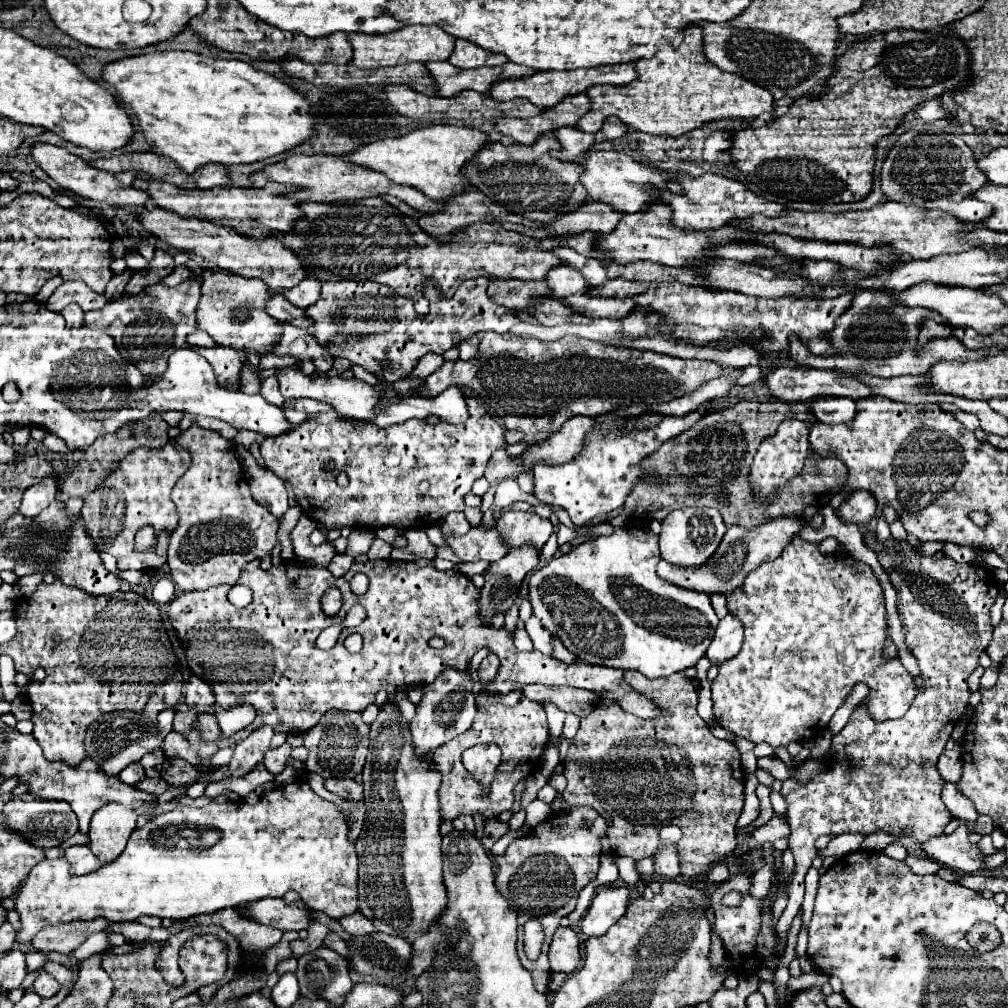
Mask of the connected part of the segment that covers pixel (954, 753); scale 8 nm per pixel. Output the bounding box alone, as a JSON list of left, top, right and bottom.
[936,749,962,783]

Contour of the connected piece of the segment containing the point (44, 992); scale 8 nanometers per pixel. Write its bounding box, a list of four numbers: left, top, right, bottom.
[34,971,60,999]

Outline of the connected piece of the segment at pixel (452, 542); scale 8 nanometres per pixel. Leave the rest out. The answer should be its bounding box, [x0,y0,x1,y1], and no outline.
[444,527,508,561]

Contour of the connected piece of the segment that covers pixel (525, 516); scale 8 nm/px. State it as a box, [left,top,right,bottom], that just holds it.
[496,511,552,549]

